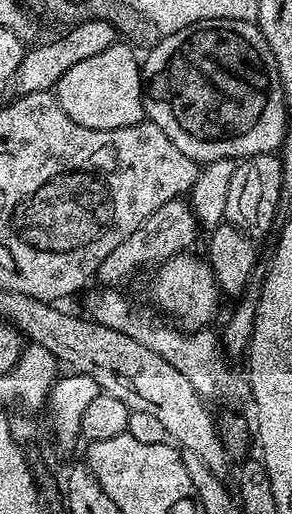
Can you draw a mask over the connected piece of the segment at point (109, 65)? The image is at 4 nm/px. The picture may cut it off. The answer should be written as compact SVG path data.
M116 44L105 48L98 56L89 56L81 64L69 68L54 88L54 96L65 108L65 116L85 128L112 130L125 128L144 121L143 75L136 51L127 44Z

